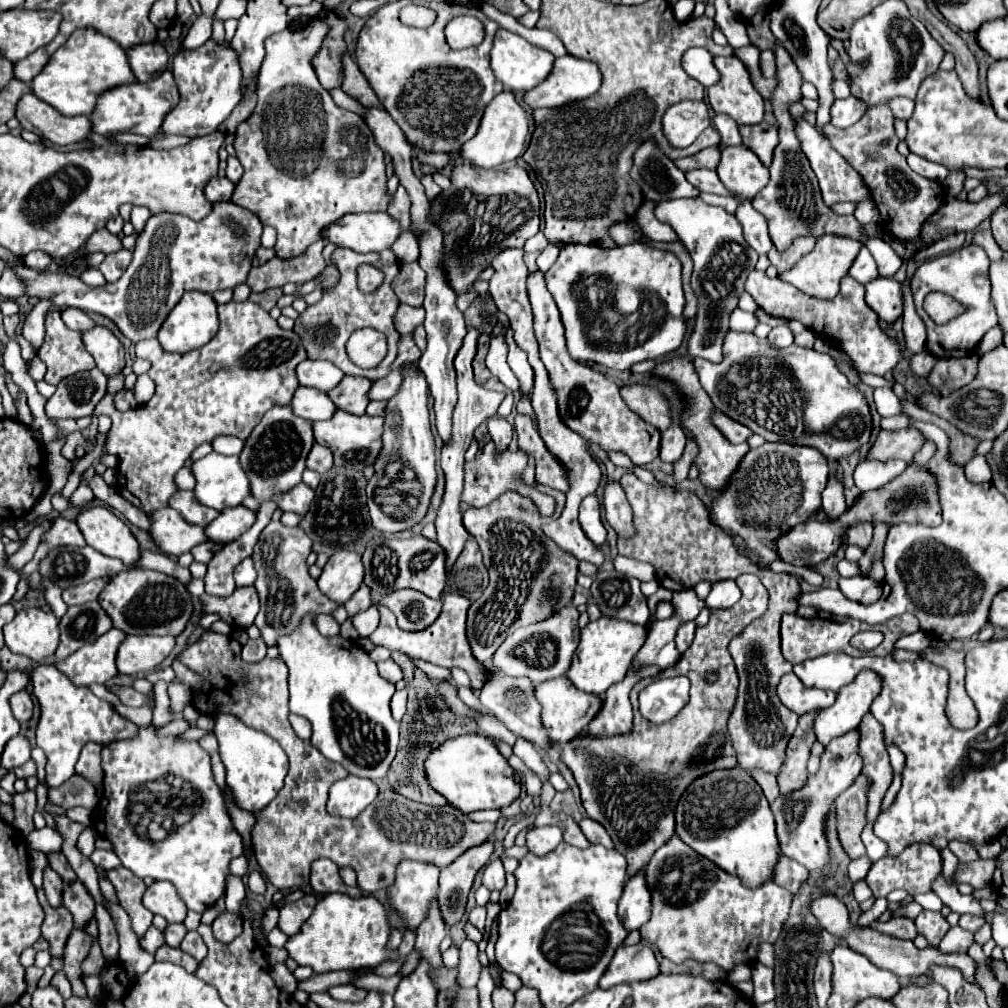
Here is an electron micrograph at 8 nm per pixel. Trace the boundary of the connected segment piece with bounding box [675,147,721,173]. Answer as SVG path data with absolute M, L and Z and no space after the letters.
M713 147L713 149L703 149L691 157L685 157L685 159L679 159L675 165L683 171L683 173L689 173L693 169L699 169L699 167L705 167L705 169L717 169L721 161L721 151L719 147Z

